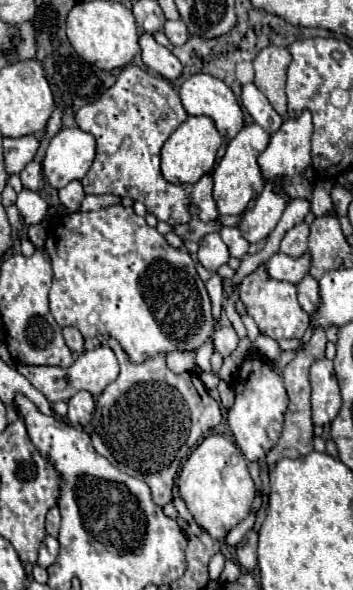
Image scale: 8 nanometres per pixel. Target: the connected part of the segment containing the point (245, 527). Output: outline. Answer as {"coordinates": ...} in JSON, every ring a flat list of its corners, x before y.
{"coordinates":[[250,514,246,520,242,520,236,528,232,528,230,530,230,534,228,534,228,538,226,538,226,544,240,544,242,542,242,538,244,538,244,534,254,526,254,514]]}

